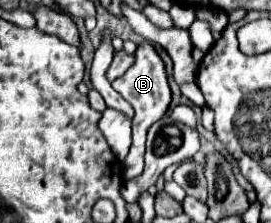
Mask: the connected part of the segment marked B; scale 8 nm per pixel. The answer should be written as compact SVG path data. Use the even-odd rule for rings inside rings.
M150 42L138 44L136 54L134 54L134 64L120 78L116 78L112 82L112 86L134 108L134 118L132 118L132 146L130 146L130 152L128 152L128 156L124 160L124 178L132 180L132 178L138 178L142 174L142 170L144 170L144 142L146 142L146 132L148 132L148 128L156 120L160 120L164 116L164 112L168 110L170 100L172 100L172 94L170 94L170 88L168 88L168 82L166 82L164 62L158 56L158 52L152 48Z

